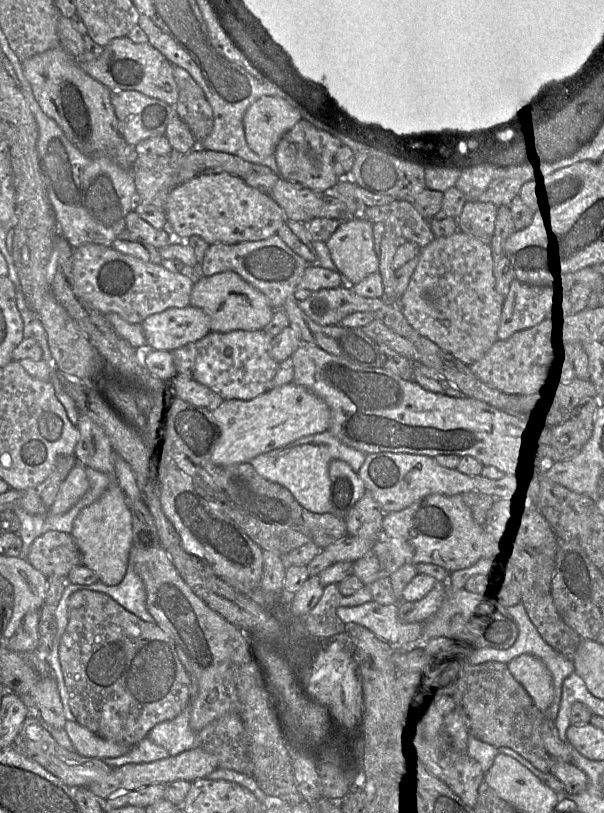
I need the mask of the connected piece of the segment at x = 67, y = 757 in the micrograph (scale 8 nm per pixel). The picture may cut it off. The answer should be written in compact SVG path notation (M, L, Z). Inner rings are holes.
M27 716L22 723L12 746L17 752L40 764L71 788L87 787L95 781L104 779L114 769L102 759L81 756L75 751L62 747L43 727L41 719L31 716Z

